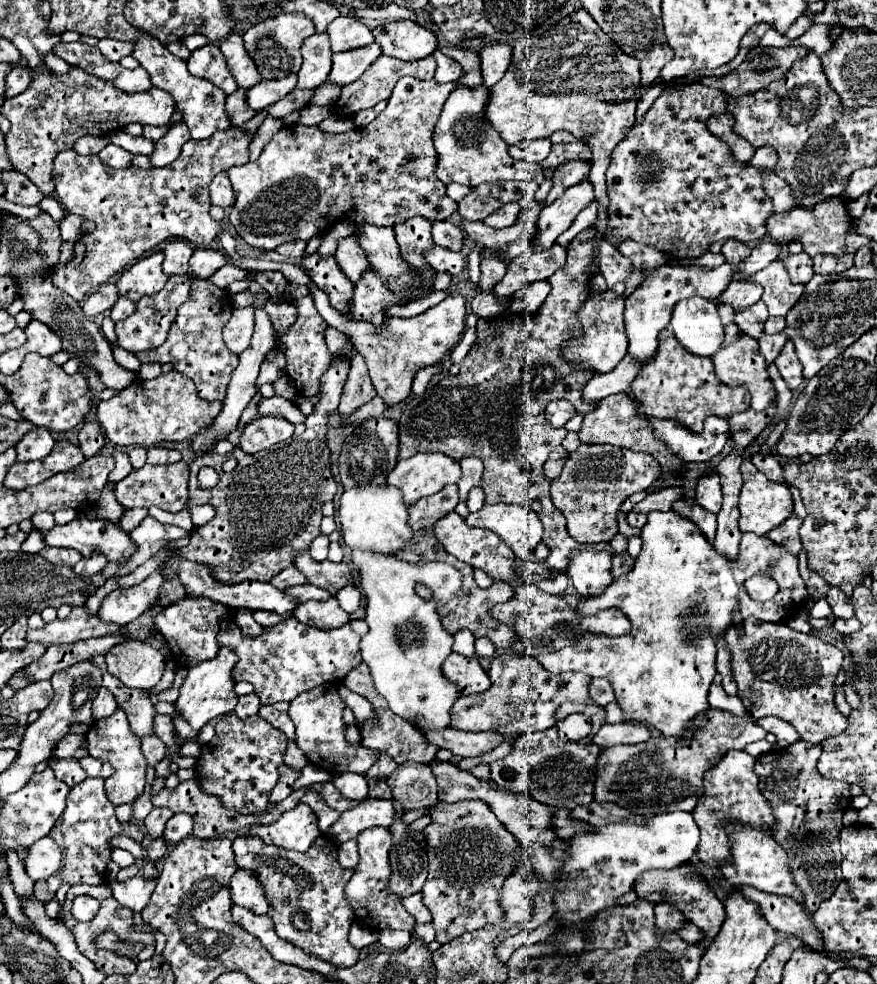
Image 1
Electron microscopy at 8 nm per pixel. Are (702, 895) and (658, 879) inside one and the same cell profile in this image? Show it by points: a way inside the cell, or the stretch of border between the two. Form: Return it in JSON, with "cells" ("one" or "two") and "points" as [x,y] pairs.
{"cells":"one","points":[[694,892]]}

